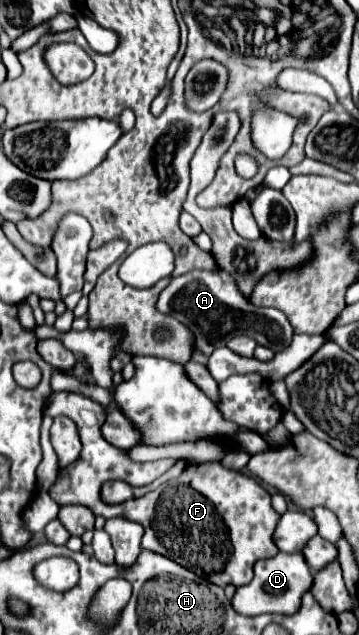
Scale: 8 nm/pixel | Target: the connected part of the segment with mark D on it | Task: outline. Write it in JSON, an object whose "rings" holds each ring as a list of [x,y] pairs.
{"rings":[[[279,552],[273,558],[255,562],[255,576],[249,584],[239,586],[233,596],[233,608],[245,616],[259,616],[259,614],[295,614],[301,604],[301,596],[311,588],[313,574],[305,562],[301,552],[283,554]]]}

